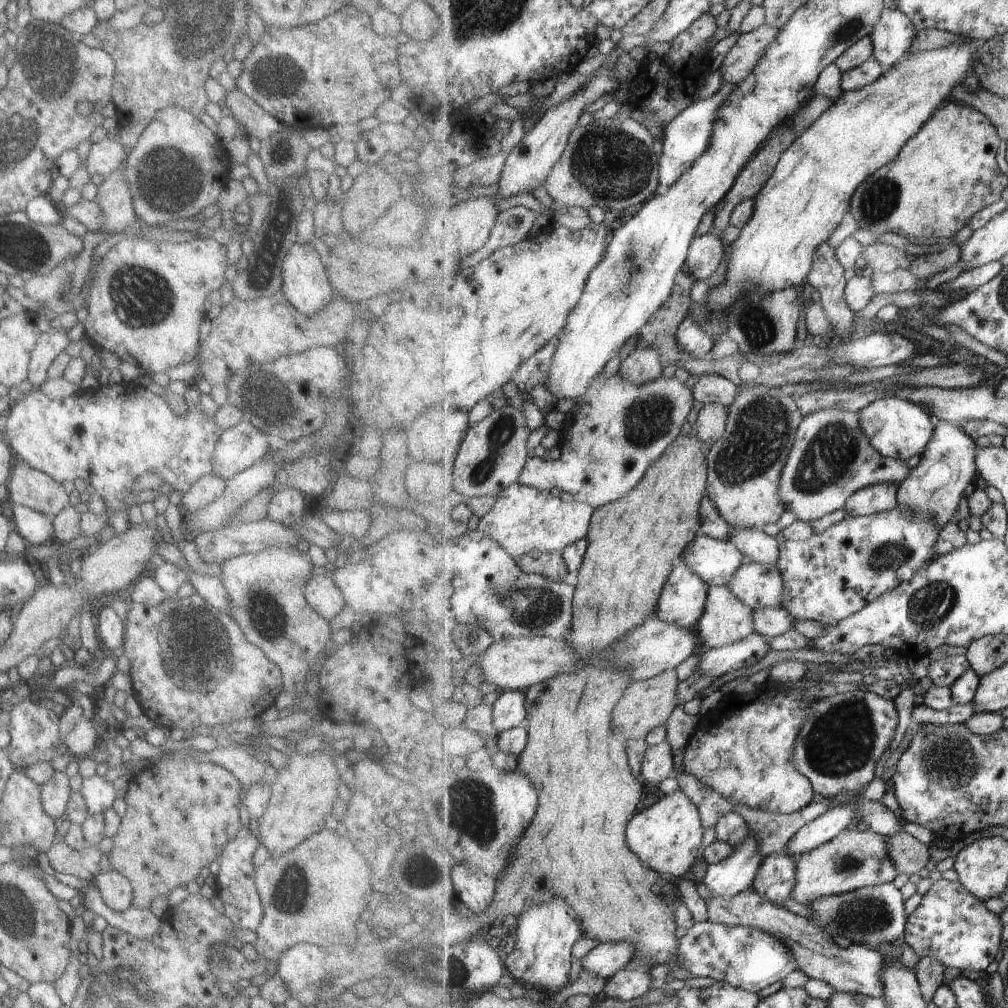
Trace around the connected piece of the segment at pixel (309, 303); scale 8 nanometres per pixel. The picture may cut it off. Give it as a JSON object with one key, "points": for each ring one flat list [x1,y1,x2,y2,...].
{"points":[[294,242,288,248,281,263,282,285,280,291,285,300,302,315,315,314,331,300,331,290,325,278,323,264,319,261,319,254,309,243]]}

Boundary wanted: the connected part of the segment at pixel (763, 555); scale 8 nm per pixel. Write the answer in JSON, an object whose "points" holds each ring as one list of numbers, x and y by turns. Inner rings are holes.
{"points":[[735,529,731,540,736,547,752,561,777,566,780,559,780,543,759,529]]}

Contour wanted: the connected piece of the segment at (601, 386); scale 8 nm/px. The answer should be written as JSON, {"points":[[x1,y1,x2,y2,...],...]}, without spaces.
{"points":[[616,373,609,378,598,377,588,392,577,401,579,410,576,415,570,412,566,416,554,416,553,423,562,433,560,457,554,461,531,457,518,482,538,488,539,491,558,488,572,494,575,501,599,508,625,497,642,481,649,467,665,454,673,441,679,438,681,426,685,424,696,400,693,391,675,377,671,379,659,377,646,385,637,386]]}

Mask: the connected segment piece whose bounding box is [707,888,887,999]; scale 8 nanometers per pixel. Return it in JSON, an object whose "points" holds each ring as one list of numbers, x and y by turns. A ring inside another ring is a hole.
{"points":[[752,888,744,890,736,897,725,898,711,895,707,903,708,920,723,923,728,927,744,926,761,929,784,942,797,961,797,971,807,975,810,980,820,980,830,984,836,991,853,993,859,998,882,997,884,984,880,974,884,971,887,957,881,956,873,948,851,943,841,948,829,931,820,927,813,919,794,914,785,907,766,901]]}

